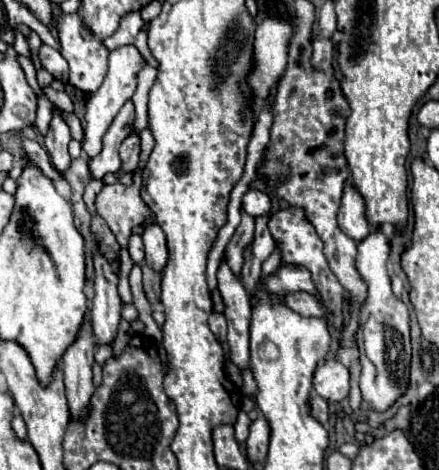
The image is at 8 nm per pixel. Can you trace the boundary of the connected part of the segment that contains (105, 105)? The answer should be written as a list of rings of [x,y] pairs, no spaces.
[[[125,45],[125,47],[117,47],[115,51],[111,51],[109,55],[109,73],[103,81],[103,85],[93,93],[93,97],[87,101],[85,105],[85,137],[81,141],[81,147],[87,155],[87,159],[93,159],[95,155],[101,153],[101,139],[107,131],[107,127],[111,125],[111,121],[115,119],[115,115],[119,113],[119,109],[123,107],[123,103],[127,99],[131,99],[131,95],[135,93],[137,87],[137,73],[143,67],[143,59],[141,53],[137,51],[135,45]]]

